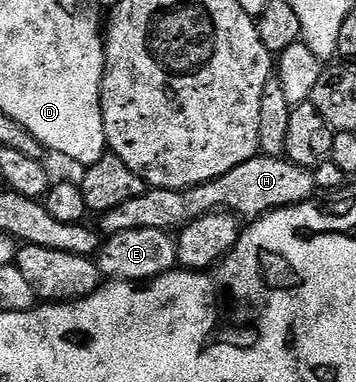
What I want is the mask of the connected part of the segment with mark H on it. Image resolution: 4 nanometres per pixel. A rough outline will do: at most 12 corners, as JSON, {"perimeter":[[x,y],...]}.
{"perimeter":[[257,154],[193,188],[148,188],[104,209],[105,237],[240,218],[313,199],[316,178]]}

